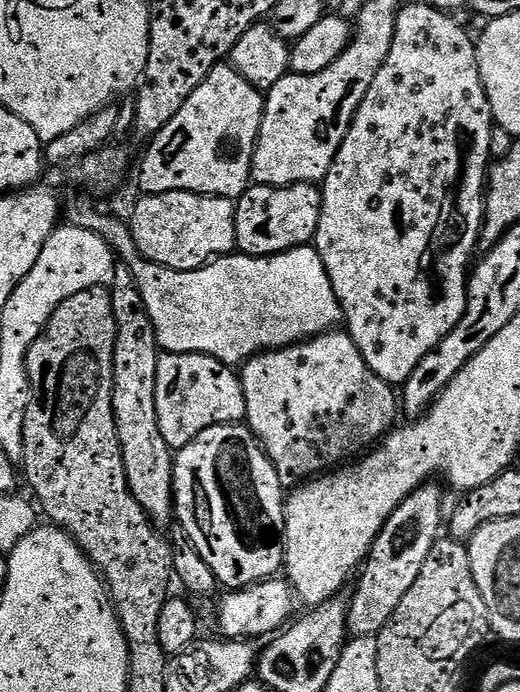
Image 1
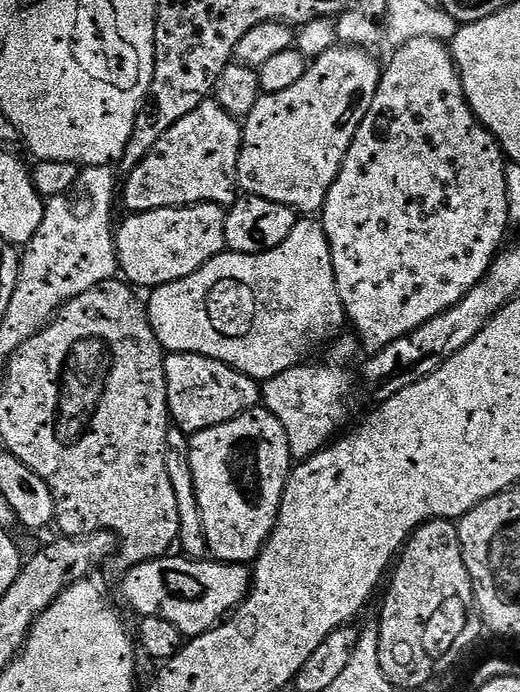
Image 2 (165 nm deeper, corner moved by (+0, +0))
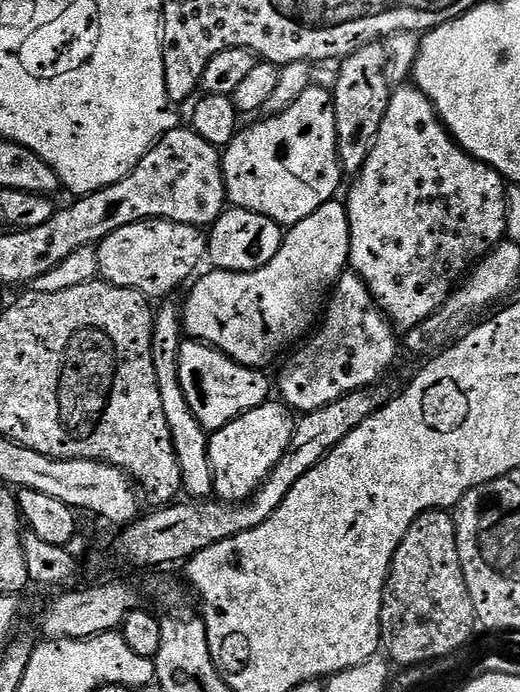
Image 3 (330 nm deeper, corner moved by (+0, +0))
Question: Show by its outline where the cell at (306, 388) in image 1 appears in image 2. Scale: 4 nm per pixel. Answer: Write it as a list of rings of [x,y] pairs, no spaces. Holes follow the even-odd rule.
[[[331,362],[312,363],[294,366],[262,384],[263,407],[274,414],[278,422],[282,422],[282,430],[286,430],[286,438],[290,442],[292,459],[296,462],[310,459],[333,443],[348,416],[348,399],[352,396],[352,380],[348,377],[347,367]]]

